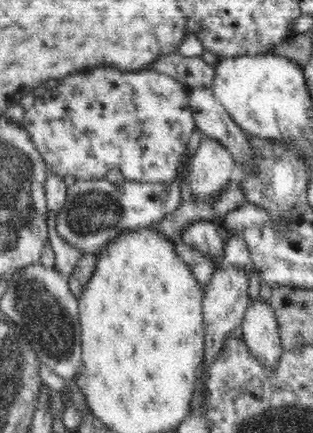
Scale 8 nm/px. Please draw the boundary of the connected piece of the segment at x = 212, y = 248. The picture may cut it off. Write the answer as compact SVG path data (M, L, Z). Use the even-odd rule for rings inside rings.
M192 221L188 229L184 229L179 234L180 242L198 249L214 259L214 271L219 271L227 267L224 258L225 247L222 236L218 232L218 223L214 221ZM216 255L216 258L213 256Z

